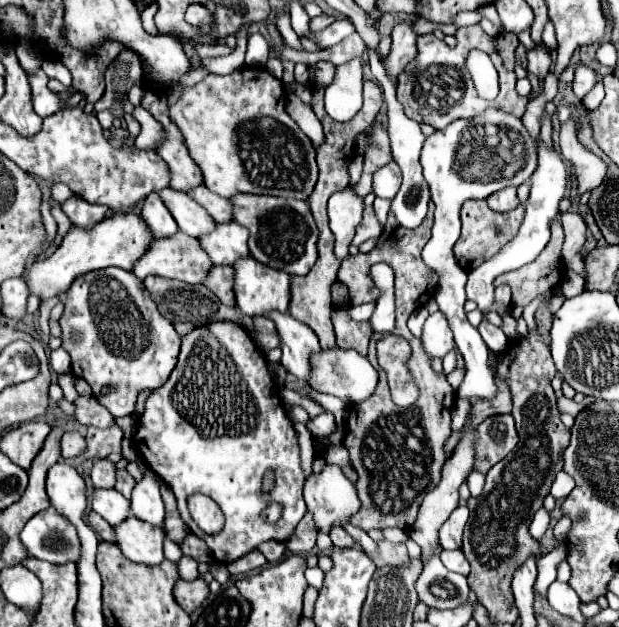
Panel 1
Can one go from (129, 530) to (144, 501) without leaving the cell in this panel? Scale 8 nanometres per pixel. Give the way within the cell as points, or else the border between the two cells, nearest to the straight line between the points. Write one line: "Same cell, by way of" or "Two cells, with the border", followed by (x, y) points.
Two cells, with the border (131, 514), (139, 518), (139, 520), (144, 520), (149, 524), (155, 525), (156, 527), (163, 527)

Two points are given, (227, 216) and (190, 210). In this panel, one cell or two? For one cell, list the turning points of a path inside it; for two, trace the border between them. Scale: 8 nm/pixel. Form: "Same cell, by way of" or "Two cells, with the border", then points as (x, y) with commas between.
Two cells, with the border (189, 193), (191, 195), (191, 198), (194, 198), (199, 204), (201, 204), (201, 206), (205, 210), (207, 210), (207, 212), (218, 223)

